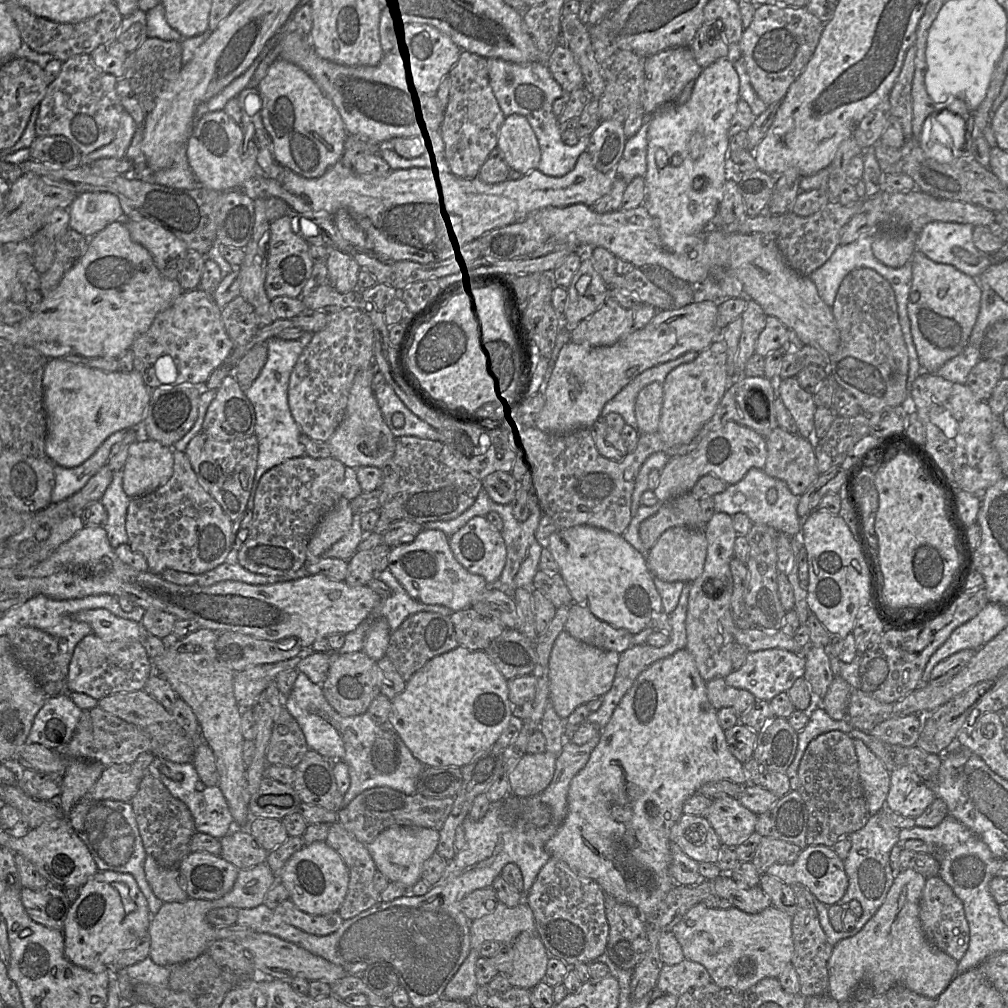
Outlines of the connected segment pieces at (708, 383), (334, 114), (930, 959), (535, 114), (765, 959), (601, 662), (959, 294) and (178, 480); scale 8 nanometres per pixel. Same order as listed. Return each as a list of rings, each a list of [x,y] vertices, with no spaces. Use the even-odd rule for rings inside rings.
[[[720,337],[700,352],[696,359],[681,364],[666,377],[664,403],[658,433],[669,445],[690,443],[714,416],[731,379],[727,369],[727,344]]]
[[[277,59],[256,89],[262,100],[262,124],[271,140],[273,157],[281,167],[312,179],[323,176],[340,161],[344,153],[344,141],[348,135],[344,123],[332,101],[302,69],[286,60]]]
[[[903,869],[894,877],[882,905],[863,928],[833,946],[827,962],[829,996],[841,1003],[860,986],[870,986],[878,994],[884,994],[893,986],[903,986],[924,997],[936,999],[947,988],[957,974],[958,962],[932,945],[922,931],[919,903],[925,882],[926,878],[922,874],[912,869]]]
[[[489,58],[489,71],[492,88],[506,116],[524,114],[535,123],[541,147],[541,160],[537,169],[549,176],[563,176],[572,171],[580,154],[587,150],[590,136],[581,137],[579,142],[572,146],[563,142],[562,132],[566,129],[566,123],[559,122],[559,117],[553,112],[553,104],[567,92],[554,79],[548,66],[541,62],[518,64]]]
[[[698,903],[686,912],[671,931],[680,943],[685,959],[703,965],[717,986],[743,993],[763,978],[777,978],[788,964],[792,964],[794,943],[791,923],[790,915],[772,905],[759,913],[749,914],[734,906],[728,909],[708,908]]]
[[[563,630],[555,640],[549,660],[549,692],[556,713],[566,720],[580,705],[604,696],[611,688],[620,653],[604,650],[572,637]]]
[[[917,249],[911,260],[912,285],[907,304],[911,334],[922,370],[936,373],[968,344],[980,311],[982,290],[974,277],[950,264],[934,262]]]
[[[173,450],[172,476],[155,491],[131,498],[127,508],[125,528],[130,548],[134,552],[143,554],[149,572],[161,575],[164,570],[173,569],[198,575],[216,568],[229,558],[232,524],[220,505],[199,485],[186,454]]]

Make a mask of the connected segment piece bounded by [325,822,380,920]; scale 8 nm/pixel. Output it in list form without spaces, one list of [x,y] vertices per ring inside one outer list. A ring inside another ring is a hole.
[[[335,822],[330,825],[325,842],[341,856],[349,871],[348,891],[338,909],[338,913],[343,920],[347,920],[368,910],[380,901],[380,893],[375,889],[373,883],[377,868],[368,847],[351,835],[340,823]]]

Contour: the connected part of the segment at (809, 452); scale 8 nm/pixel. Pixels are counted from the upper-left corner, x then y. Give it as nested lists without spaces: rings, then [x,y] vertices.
[[[776,427],[766,438],[767,458],[764,472],[783,480],[790,491],[801,496],[818,478],[814,439],[790,434]]]

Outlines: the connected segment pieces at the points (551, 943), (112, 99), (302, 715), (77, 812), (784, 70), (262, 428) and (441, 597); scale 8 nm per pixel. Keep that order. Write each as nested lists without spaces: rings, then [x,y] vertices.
[[[551,857],[540,869],[525,901],[535,918],[534,934],[543,942],[551,958],[560,959],[573,967],[578,963],[590,964],[606,952],[610,929],[605,912],[606,896],[598,883],[579,876],[562,860]]]
[[[77,55],[62,63],[58,77],[48,85],[35,124],[37,137],[65,136],[82,155],[111,143],[124,111],[116,93],[117,78],[98,69],[89,55]]]
[[[298,672],[292,691],[285,698],[285,707],[299,724],[309,750],[316,751],[331,762],[342,761],[348,765],[350,787],[343,796],[342,808],[363,791],[375,787],[389,787],[407,795],[417,793],[417,781],[426,766],[412,755],[397,735],[399,764],[396,770],[390,774],[383,774],[372,764],[371,748],[375,740],[381,737],[381,731],[391,729],[390,727],[380,727],[366,713],[353,717],[341,716],[328,703],[321,685],[313,683],[301,672]]]
[[[89,797],[77,802],[65,817],[75,833],[87,846],[98,871],[131,874],[147,900],[151,915],[158,913],[164,903],[151,890],[145,877],[144,862],[147,856],[130,802],[95,800]]]
[[[773,2],[756,6],[753,20],[744,29],[735,51],[743,57],[750,83],[767,106],[781,102],[791,84],[802,73],[818,45],[824,26],[806,7],[780,6]]]
[[[304,332],[299,339],[293,341],[275,337],[269,339],[266,342],[266,363],[251,386],[243,391],[254,408],[256,418],[254,435],[258,441],[257,467],[246,511],[253,510],[256,489],[263,474],[288,459],[306,455],[304,446],[300,442],[302,433],[289,409],[288,384],[291,371],[298,357],[311,341],[312,335],[313,333]]]
[[[422,530],[411,543],[391,548],[388,569],[420,603],[442,605],[458,612],[471,608],[473,599],[488,586],[482,576],[471,574],[455,559],[449,537],[442,531]]]

